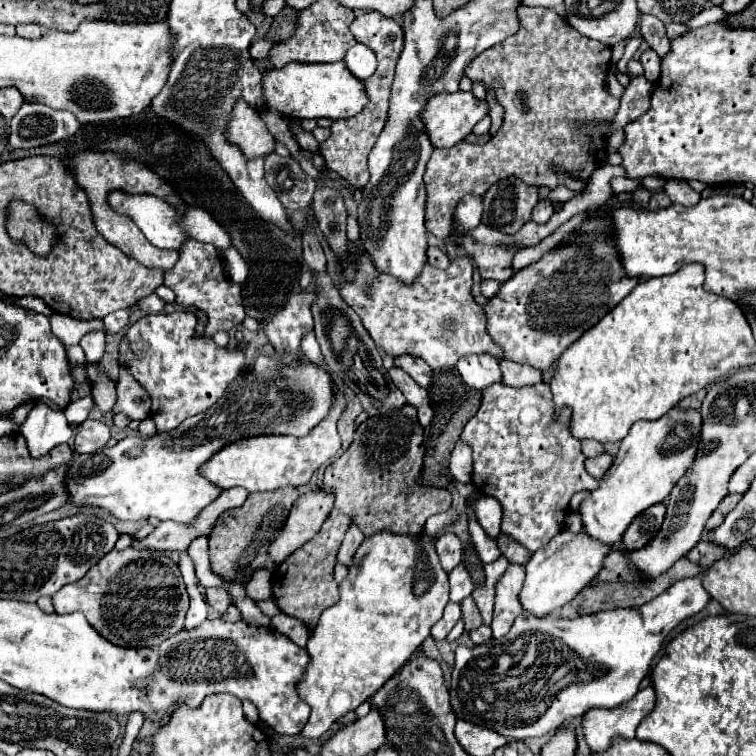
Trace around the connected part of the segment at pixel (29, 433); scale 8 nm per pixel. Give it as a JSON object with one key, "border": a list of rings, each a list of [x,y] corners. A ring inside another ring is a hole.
{"border":[[[40,402],[34,404],[26,420],[20,424],[20,434],[26,438],[28,450],[38,458],[50,452],[56,444],[68,442],[72,438],[72,428],[64,412]]]}

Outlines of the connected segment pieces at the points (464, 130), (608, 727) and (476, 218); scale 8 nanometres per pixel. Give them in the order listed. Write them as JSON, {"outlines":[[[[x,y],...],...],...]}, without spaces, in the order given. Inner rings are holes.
{"outlines":[[[[454,92],[454,94],[436,94],[426,102],[426,108],[420,112],[420,120],[424,122],[424,130],[434,148],[450,148],[462,142],[476,122],[480,122],[488,114],[488,104],[474,98],[472,92]]],[[[652,686],[642,688],[632,700],[616,708],[592,708],[584,714],[584,736],[592,752],[602,752],[614,736],[634,738],[638,724],[654,710],[656,692]]],[[[468,194],[458,202],[454,212],[454,226],[458,228],[458,236],[466,234],[470,228],[476,228],[480,224],[482,210],[484,210],[482,196]]]]}

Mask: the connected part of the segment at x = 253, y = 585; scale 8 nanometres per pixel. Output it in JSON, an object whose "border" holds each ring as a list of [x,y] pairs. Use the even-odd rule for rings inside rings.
{"border":[[[258,570],[254,572],[252,580],[248,582],[248,598],[254,602],[260,600],[270,600],[272,598],[272,574],[268,570]]]}

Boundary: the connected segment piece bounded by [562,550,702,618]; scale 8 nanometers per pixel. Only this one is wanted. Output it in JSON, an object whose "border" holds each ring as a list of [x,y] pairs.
{"border":[[[612,550],[610,558],[604,560],[604,568],[602,572],[590,582],[590,586],[586,586],[572,602],[568,602],[562,608],[562,618],[578,618],[584,614],[594,614],[598,610],[614,610],[614,608],[638,608],[640,604],[646,604],[650,600],[654,600],[658,594],[662,594],[666,588],[670,588],[670,584],[674,584],[676,580],[688,578],[688,576],[700,576],[702,570],[696,564],[688,564],[688,560],[678,560],[678,564],[674,564],[674,568],[670,568],[670,572],[664,572],[662,576],[658,576],[658,580],[650,580],[650,584],[634,584],[630,572],[628,572],[628,564],[626,558],[618,552]]]}

